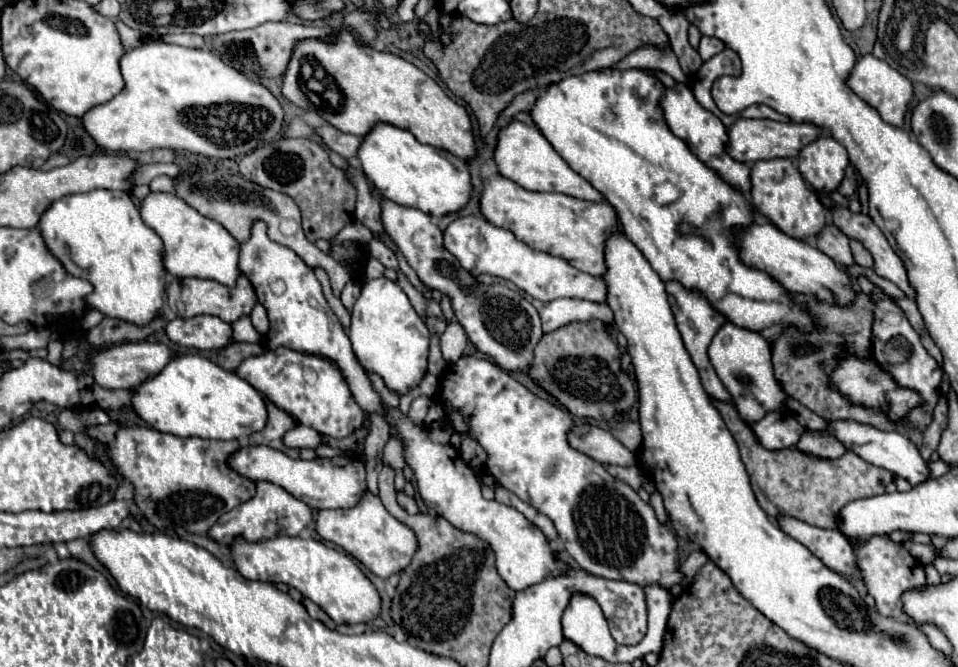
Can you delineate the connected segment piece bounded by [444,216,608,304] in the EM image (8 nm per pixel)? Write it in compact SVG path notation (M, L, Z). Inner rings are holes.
M482 216L456 218L444 232L444 246L460 260L462 268L470 270L474 276L486 272L510 280L520 290L542 302L550 302L554 298L578 298L602 304L608 296L608 286L604 278L594 278L586 272L580 272L574 266L570 266L564 258L532 250L524 242L516 240L516 236L510 230L498 228Z

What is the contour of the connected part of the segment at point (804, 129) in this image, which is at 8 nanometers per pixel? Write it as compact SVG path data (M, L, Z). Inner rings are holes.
M738 118L728 128L728 142L726 152L742 164L754 164L758 160L770 160L770 158L792 158L798 156L802 146L814 142L814 138L820 136L820 128L814 124L796 124L796 122L774 122L774 120L748 120Z

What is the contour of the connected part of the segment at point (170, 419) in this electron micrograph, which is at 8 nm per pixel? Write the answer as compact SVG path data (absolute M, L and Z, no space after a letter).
M198 354L176 356L160 374L138 386L134 410L152 428L182 438L244 440L268 422L266 400L250 382Z

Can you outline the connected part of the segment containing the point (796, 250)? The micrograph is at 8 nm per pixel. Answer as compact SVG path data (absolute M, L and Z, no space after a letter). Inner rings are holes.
M754 224L750 234L742 234L742 262L774 274L774 278L778 278L778 282L782 282L782 286L786 286L792 294L812 294L818 302L830 306L850 306L858 296L854 280L838 268L832 258L808 242L794 242L794 238L786 238L782 230L774 230L770 224Z

